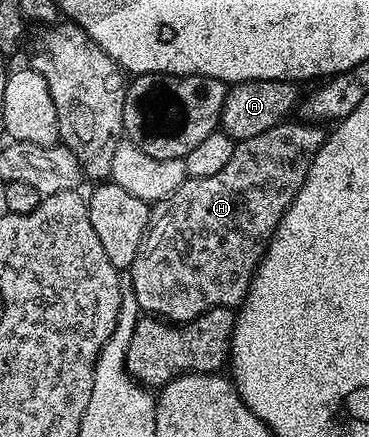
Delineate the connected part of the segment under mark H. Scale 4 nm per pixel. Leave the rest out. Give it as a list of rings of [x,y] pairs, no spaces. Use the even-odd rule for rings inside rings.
[[[304,120],[296,121],[280,122],[275,128],[267,128],[267,132],[259,132],[259,136],[251,136],[251,140],[236,143],[231,160],[227,160],[227,165],[220,172],[215,172],[212,176],[186,177],[185,182],[179,184],[179,188],[175,188],[175,192],[171,192],[171,196],[167,196],[163,201],[152,207],[149,215],[149,227],[145,229],[145,239],[141,242],[133,265],[127,271],[127,278],[129,277],[133,281],[131,293],[146,315],[156,316],[170,324],[184,324],[195,320],[200,314],[216,306],[237,308],[244,302],[245,293],[249,291],[253,274],[257,270],[258,264],[261,263],[261,258],[265,255],[265,249],[269,246],[269,241],[279,224],[279,220],[283,220],[291,200],[295,200],[299,188],[303,188],[303,180],[307,176],[311,160],[315,156],[315,152],[319,152],[319,148],[325,143],[327,137],[327,130],[324,125]]]

